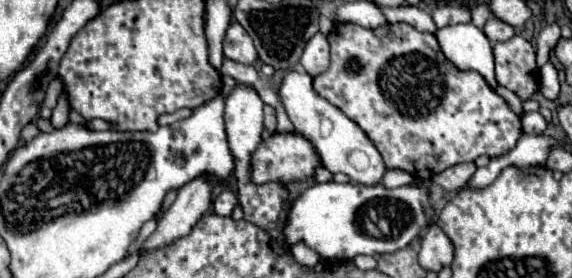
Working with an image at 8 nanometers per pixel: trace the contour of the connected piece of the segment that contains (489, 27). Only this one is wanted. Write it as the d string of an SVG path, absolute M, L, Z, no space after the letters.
M490 16L484 24L484 34L488 36L490 42L504 42L504 40L510 40L514 36L514 28L510 24L502 22L500 18Z

